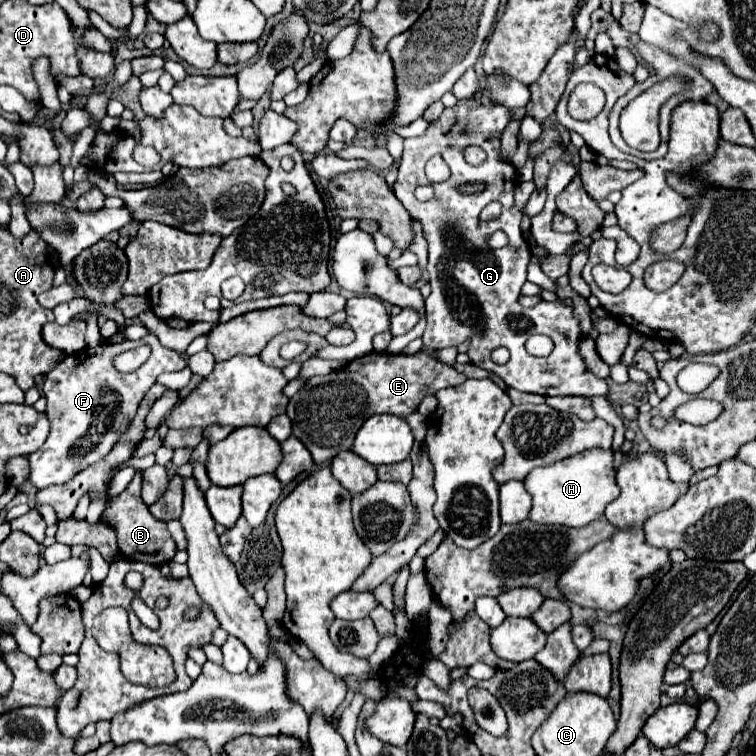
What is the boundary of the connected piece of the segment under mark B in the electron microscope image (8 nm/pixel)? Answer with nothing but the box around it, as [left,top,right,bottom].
[102,470,176,564]

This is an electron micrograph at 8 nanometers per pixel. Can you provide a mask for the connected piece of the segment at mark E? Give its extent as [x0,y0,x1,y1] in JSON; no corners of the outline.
[288,350,466,466]

